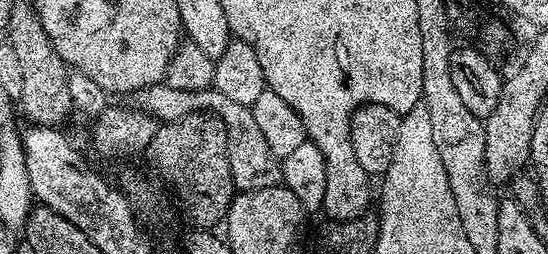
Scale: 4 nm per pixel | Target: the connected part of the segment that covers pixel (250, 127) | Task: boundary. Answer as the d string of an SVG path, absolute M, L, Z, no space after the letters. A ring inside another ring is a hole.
M166 83L150 85L147 89L139 90L134 94L133 101L136 108L150 113L152 117L163 123L179 121L191 113L200 111L215 114L221 119L221 123L227 125L227 159L236 190L273 188L280 184L280 162L269 151L269 145L265 143L265 135L261 135L261 130L257 128L257 119L253 119L250 105L237 103L234 99L229 99L229 95L221 95L213 87L191 92L171 89Z

